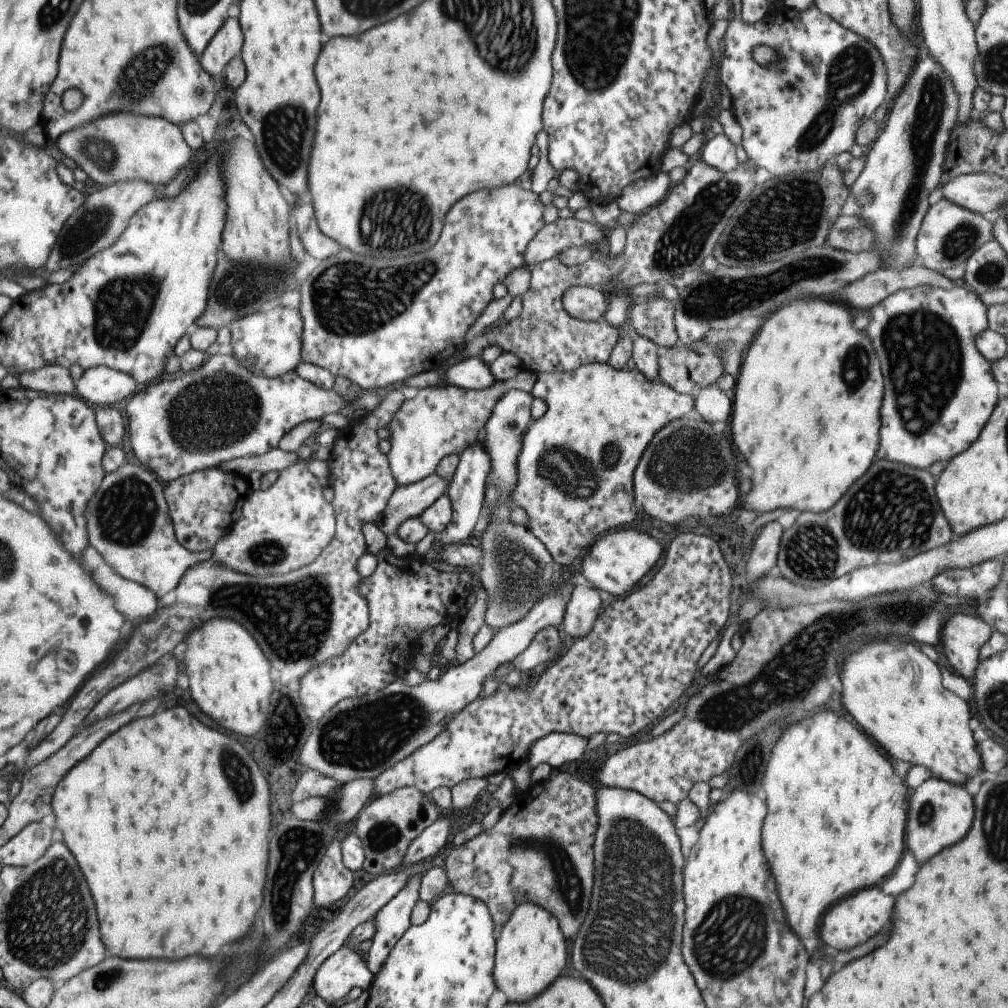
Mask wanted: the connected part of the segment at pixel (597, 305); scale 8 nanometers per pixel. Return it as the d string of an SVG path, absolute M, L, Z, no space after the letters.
M569 287L561 297L564 311L574 319L597 321L606 311L606 292L597 287Z

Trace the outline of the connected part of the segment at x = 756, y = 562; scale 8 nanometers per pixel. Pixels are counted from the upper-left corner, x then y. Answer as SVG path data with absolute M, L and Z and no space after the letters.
M769 522L761 528L753 542L753 550L749 554L749 560L745 567L744 576L747 585L768 574L769 568L776 565L777 546L779 546L779 536L781 536L781 526L779 522Z

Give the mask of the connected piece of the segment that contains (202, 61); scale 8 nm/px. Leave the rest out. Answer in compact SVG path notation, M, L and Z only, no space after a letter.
M227 18L198 56L200 67L208 74L221 76L224 66L242 47L242 32L237 19Z

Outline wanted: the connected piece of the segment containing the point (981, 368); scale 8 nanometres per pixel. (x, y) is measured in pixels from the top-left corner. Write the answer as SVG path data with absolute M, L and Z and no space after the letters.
M958 285L957 288L945 290L942 288L918 286L908 289L901 289L887 298L881 300L871 307L872 320L865 326L865 334L869 336L879 362L881 362L881 374L883 374L883 404L879 408L880 425L878 428L878 450L875 457L885 459L894 463L913 466L913 468L927 468L933 462L943 462L949 460L951 456L963 452L977 438L977 434L981 432L984 424L988 421L989 415L992 413L993 407L1000 397L998 384L990 372L989 361L977 349L974 340L978 334L987 328L985 318L985 305L981 303L979 297L967 287Z

